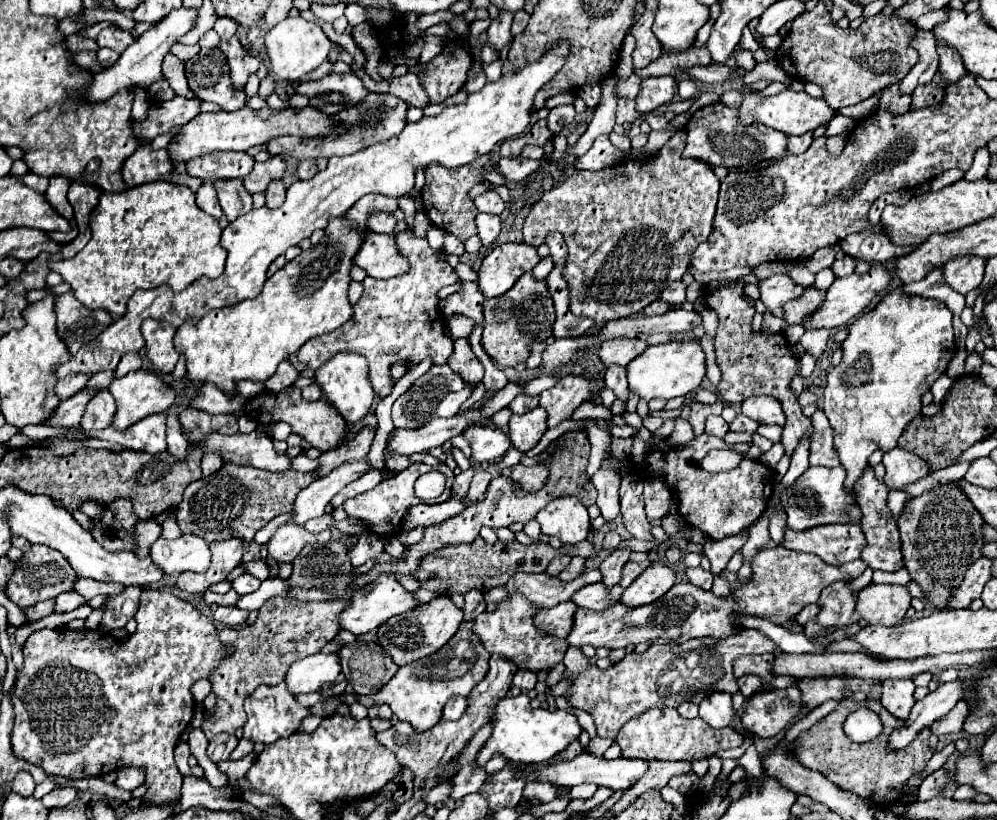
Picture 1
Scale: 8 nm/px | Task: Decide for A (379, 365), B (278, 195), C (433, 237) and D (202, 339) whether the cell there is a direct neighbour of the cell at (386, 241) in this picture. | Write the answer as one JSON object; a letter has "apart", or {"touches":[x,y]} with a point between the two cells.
{"A":{"touches":[399,253]},"B":"apart","C":"apart","D":{"touches":[359,248]}}

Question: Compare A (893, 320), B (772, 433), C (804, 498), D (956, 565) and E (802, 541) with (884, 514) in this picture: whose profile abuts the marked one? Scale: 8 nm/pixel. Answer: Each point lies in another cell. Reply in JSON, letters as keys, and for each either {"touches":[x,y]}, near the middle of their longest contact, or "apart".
{"A":{"touches":[859,478]},"B":"apart","C":{"touches":[859,506]},"D":{"touches":[901,542]},"E":{"touches":[864,538]}}

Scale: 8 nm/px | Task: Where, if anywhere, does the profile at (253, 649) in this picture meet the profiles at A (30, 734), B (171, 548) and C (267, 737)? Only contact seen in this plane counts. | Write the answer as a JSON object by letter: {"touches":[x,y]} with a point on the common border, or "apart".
{"A":{"touches":[223,656]},"B":"apart","C":{"touches":[252,693]}}

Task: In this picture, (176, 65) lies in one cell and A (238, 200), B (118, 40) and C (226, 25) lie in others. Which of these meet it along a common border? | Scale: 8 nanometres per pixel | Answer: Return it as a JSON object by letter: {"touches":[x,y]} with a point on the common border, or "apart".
{"A":"apart","B":"apart","C":"apart"}

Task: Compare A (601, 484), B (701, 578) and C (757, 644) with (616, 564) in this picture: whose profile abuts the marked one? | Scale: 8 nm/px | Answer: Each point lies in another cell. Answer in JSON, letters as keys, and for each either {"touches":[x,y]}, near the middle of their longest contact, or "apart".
{"A":"apart","B":"apart","C":"apart"}

